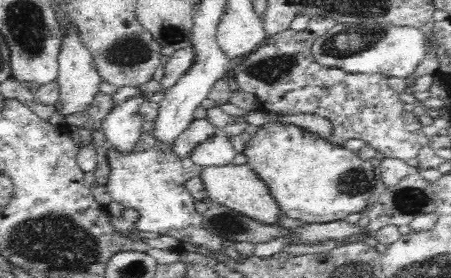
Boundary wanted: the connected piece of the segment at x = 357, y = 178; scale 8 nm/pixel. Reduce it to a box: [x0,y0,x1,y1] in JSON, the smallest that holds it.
[243,122,374,223]

